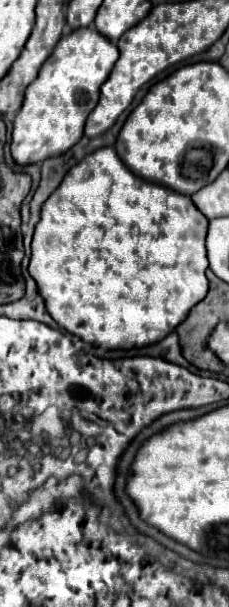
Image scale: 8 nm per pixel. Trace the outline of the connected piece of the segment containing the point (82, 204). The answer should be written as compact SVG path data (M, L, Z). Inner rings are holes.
M114 147L98 149L90 155L86 155L80 163L76 163L60 183L60 187L50 195L50 199L42 205L40 221L34 231L32 239L32 259L28 265L30 275L36 279L40 295L46 301L46 307L54 321L68 333L78 335L86 343L100 345L104 349L134 349L144 347L150 343L156 343L164 339L168 333L172 333L190 313L190 309L200 303L208 293L208 279L204 271L208 269L206 259L206 233L208 233L208 219L194 207L192 199L186 195L180 195L176 191L170 191L168 187L145 181L134 175L116 155Z

